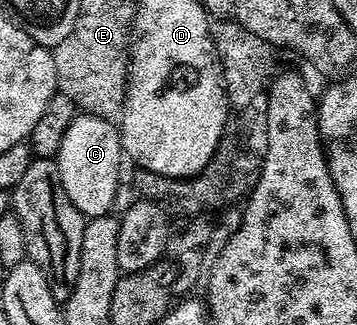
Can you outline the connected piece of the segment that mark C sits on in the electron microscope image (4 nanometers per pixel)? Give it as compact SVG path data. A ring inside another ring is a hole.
M77 114L62 134L62 146L54 157L58 174L62 178L62 190L70 202L86 218L106 216L113 211L115 191L122 182L120 176L120 129L104 118Z

